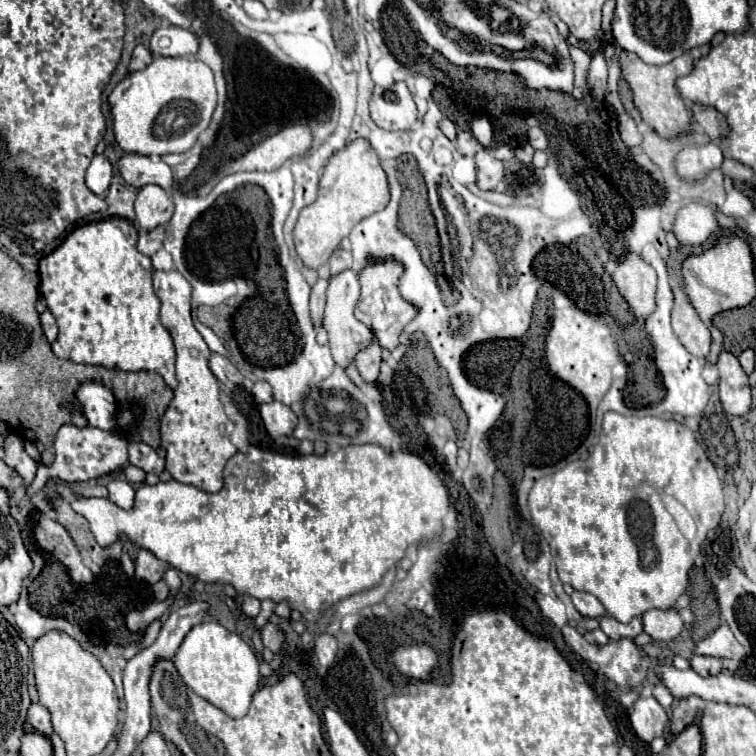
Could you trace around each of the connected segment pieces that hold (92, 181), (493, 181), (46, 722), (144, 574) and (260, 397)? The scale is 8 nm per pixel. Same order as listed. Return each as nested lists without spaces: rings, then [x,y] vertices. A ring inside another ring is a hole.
[[[94,155],[88,171],[86,171],[86,187],[94,195],[104,195],[110,187],[112,179],[112,165],[104,155]]]
[[[478,149],[476,153],[476,185],[480,189],[494,189],[504,177],[504,165],[490,155],[488,149]]]
[[[32,703],[28,709],[28,723],[34,727],[34,731],[42,735],[52,735],[52,723],[50,723],[50,711],[42,707],[40,703]]]
[[[138,551],[134,565],[136,565],[136,579],[140,583],[146,583],[146,585],[158,583],[164,577],[166,569],[168,569],[150,551]]]
[[[256,383],[252,387],[252,397],[256,403],[270,403],[272,401],[272,387],[268,383]]]

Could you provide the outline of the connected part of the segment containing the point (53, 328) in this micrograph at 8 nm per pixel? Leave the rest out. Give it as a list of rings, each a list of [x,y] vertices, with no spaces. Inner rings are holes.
[[[44,311],[44,313],[40,315],[40,321],[42,321],[44,335],[48,337],[48,341],[50,341],[50,343],[54,343],[54,341],[56,341],[56,337],[58,337],[58,325],[56,325],[54,315],[52,315],[50,311]]]

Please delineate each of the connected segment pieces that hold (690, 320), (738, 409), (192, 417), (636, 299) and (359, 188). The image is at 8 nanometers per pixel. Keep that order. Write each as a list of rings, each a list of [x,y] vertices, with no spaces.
[[[674,289],[672,307],[672,329],[680,343],[696,357],[708,357],[710,351],[710,329],[702,323],[684,289]]]
[[[722,351],[716,367],[720,371],[720,401],[726,413],[734,417],[744,417],[752,405],[752,391],[746,373],[742,371],[738,359],[726,351]]]
[[[154,271],[154,291],[162,301],[160,321],[172,335],[176,347],[178,389],[160,421],[162,447],[166,449],[166,471],[180,483],[216,493],[222,487],[224,465],[236,453],[236,447],[228,439],[234,431],[234,423],[228,419],[220,401],[218,379],[208,367],[210,349],[192,323],[190,283],[178,271]]]
[[[628,253],[614,271],[614,283],[636,319],[646,319],[656,309],[656,271],[642,257]]]
[[[364,139],[348,143],[346,149],[334,153],[324,167],[319,181],[318,199],[304,207],[298,215],[294,227],[294,245],[300,261],[310,269],[326,265],[330,255],[338,249],[340,241],[352,231],[352,227],[372,213],[382,211],[388,205],[388,199],[390,191],[386,173],[382,171],[372,147]]]

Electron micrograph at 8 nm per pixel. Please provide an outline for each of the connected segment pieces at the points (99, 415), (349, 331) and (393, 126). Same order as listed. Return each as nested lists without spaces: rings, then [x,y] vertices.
[[[82,383],[76,391],[76,397],[82,405],[84,417],[88,421],[90,427],[98,427],[98,429],[108,429],[112,431],[114,425],[114,411],[116,411],[116,399],[112,395],[110,389],[102,387],[102,385],[90,385],[90,383]]]
[[[350,269],[338,273],[336,277],[332,277],[330,285],[328,285],[328,291],[326,291],[326,311],[324,311],[324,329],[328,333],[328,339],[330,339],[330,351],[332,351],[332,359],[336,361],[336,365],[340,365],[342,369],[346,369],[358,351],[366,349],[372,339],[374,339],[374,333],[364,325],[360,323],[356,317],[354,317],[354,307],[358,303],[358,297],[360,297],[360,283],[358,283],[358,275]]]
[[[404,83],[394,85],[390,91],[378,91],[376,87],[370,111],[374,121],[380,127],[388,127],[390,131],[406,131],[418,119],[416,103]]]

